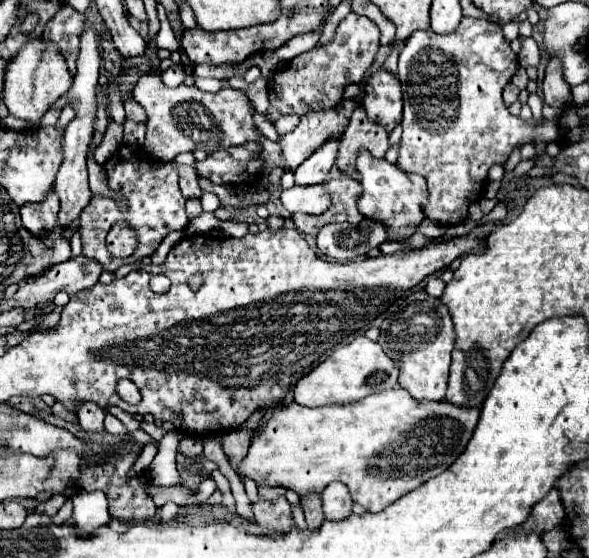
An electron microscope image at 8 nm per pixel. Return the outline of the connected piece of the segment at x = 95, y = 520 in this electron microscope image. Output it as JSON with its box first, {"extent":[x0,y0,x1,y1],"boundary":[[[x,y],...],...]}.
{"extent":[72,491,112,535],"boundary":[[[102,491],[76,493],[72,499],[74,527],[82,535],[92,535],[100,525],[106,525],[112,517],[108,513],[108,501]]]}

